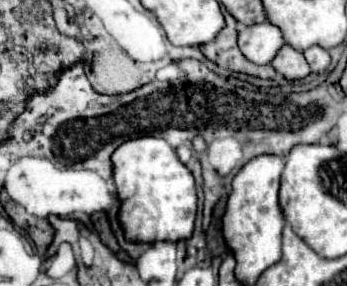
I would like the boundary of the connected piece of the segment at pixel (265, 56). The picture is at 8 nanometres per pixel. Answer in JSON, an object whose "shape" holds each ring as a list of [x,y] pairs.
{"shape":[[[268,21],[242,27],[238,31],[238,47],[242,55],[256,65],[268,65],[270,59],[274,59],[274,55],[278,53],[278,47],[282,45],[282,33]]]}

